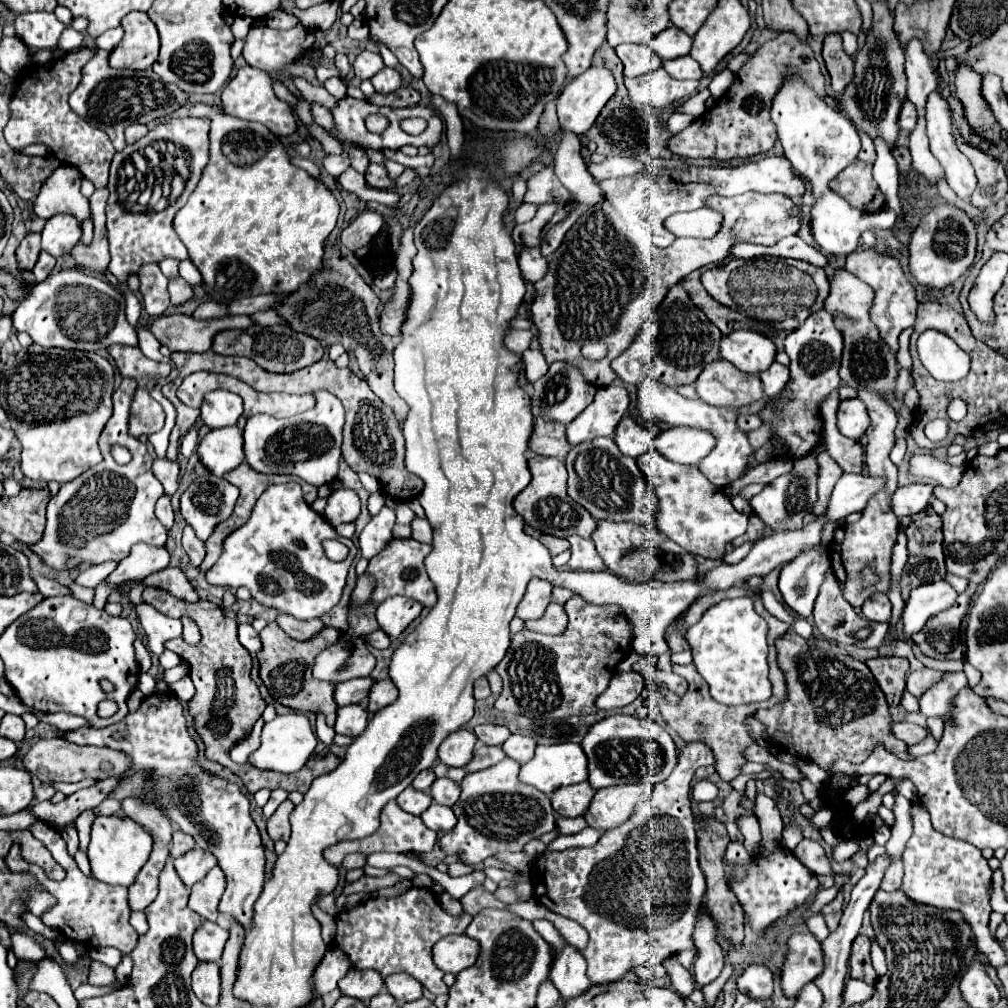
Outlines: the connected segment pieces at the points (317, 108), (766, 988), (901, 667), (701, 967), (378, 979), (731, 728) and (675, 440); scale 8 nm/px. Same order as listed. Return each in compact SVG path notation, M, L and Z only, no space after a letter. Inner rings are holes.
M317 103L312 105L311 113L315 123L324 128L326 131L331 132L334 126L331 111Z
M753 964L737 978L737 990L753 1000L769 1000L773 994L773 976L767 966Z
M885 656L871 658L865 662L873 672L879 688L887 696L889 706L897 706L905 692L909 661L906 658Z
M701 910L701 918L695 928L695 946L697 946L697 960L693 964L693 978L699 986L705 986L719 978L723 970L723 950L717 944L717 926L711 918L707 918L705 910Z
M353 970L341 978L339 990L345 996L369 1002L383 986L383 976L377 974L377 970Z
M753 594L753 600L757 602L757 604L755 604L755 610L757 610L757 612L765 618L765 622L769 624L767 644L769 644L769 654L773 654L773 666L769 666L769 668L771 668L771 670L769 670L769 682L771 682L771 686L773 686L773 694L771 694L769 700L759 702L759 704L740 705L737 707L721 706L719 702L713 702L713 698L711 698L711 694L709 694L709 686L705 686L703 678L699 676L699 672L695 670L693 664L689 664L689 666L673 666L673 672L679 674L679 676L683 676L683 678L689 682L687 694L681 698L681 702L679 702L677 706L669 706L657 692L653 694L655 700L657 700L657 704L659 704L659 710L661 710L663 720L665 720L683 740L699 740L699 738L701 738L701 740L705 740L705 742L711 746L711 750L713 750L713 754L715 754L715 770L717 770L717 774L719 774L725 782L731 782L733 778L737 778L737 776L741 774L741 766L747 764L747 762L745 762L745 754L741 754L741 750L747 750L747 746L753 744L753 738L748 734L744 725L747 714L751 714L751 712L755 712L757 709L777 706L777 704L781 704L781 702L787 700L787 680L785 680L783 670L781 670L779 664L777 664L775 640L777 640L779 636L783 636L783 634L789 630L789 624L785 624L785 622L777 620L775 616L771 616L771 614L763 608L763 604L761 604L761 600L757 598L757 594ZM699 722L705 724L705 732L703 732L703 734L699 734L699 730L697 730L697 724L699 724Z
M667 428L655 436L655 448L675 464L699 464L715 446L715 438L699 428Z

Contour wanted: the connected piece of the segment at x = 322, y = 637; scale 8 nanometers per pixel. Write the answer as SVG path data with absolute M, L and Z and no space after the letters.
M271 622L261 630L263 650L257 654L261 662L261 680L271 690L271 696L277 702L297 712L325 712L327 725L331 728L335 726L335 718L337 718L337 702L333 698L335 684L315 680L311 670L313 670L313 660L317 658L317 654L321 654L321 650L329 648L333 642L339 642L339 640L341 640L341 630L333 626L325 626L313 638L301 642L301 640L293 640L291 636L287 636L275 622Z

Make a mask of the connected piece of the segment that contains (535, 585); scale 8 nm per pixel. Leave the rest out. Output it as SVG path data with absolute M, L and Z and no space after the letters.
M531 580L527 586L527 592L523 596L523 600L517 606L517 616L521 620L535 620L541 618L547 604L549 604L549 594L551 594L551 586L549 582L543 580Z

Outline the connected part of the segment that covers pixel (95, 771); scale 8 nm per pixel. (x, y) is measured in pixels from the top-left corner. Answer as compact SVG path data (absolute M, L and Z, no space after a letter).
M61 738L53 740L39 740L35 742L29 752L23 756L23 766L29 774L37 776L41 782L79 782L83 778L103 780L109 776L119 776L131 766L129 756L111 750L111 748L97 748L97 746L77 746Z

